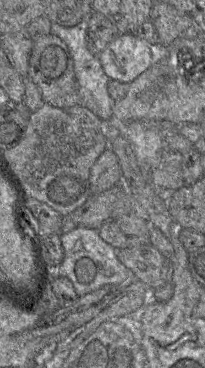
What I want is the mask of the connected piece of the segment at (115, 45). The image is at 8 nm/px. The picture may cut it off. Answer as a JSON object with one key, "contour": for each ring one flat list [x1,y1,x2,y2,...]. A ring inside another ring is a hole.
{"contour":[[118,34,99,54,110,80,131,83,156,61,158,50,135,34]]}

